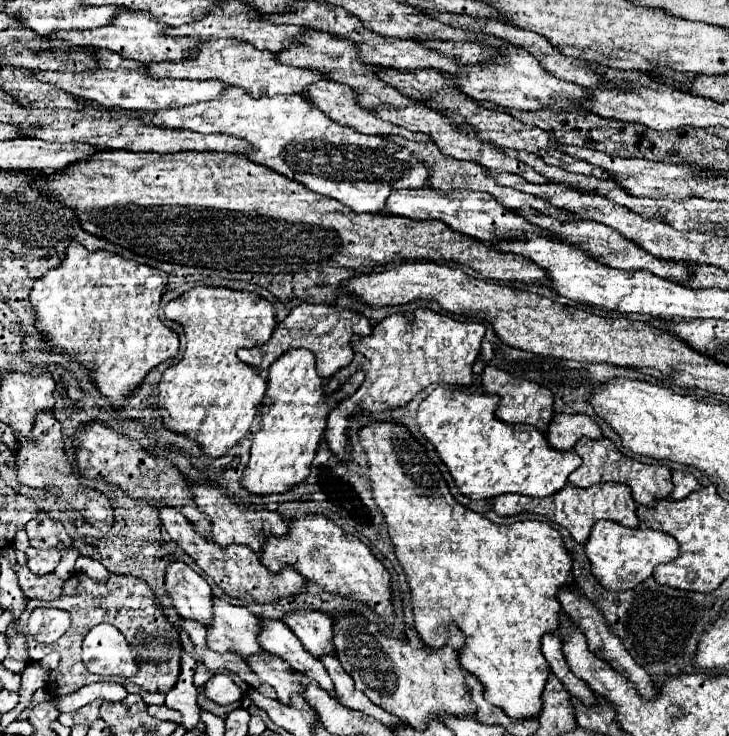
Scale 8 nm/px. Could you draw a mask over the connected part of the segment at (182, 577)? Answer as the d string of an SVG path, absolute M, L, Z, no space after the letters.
M167 562L165 594L167 602L177 610L179 616L197 620L205 626L211 622L211 588L185 562Z

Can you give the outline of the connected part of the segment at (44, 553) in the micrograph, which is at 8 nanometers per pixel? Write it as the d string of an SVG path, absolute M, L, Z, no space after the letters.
M27 548L25 554L29 560L29 570L39 576L53 572L61 560L61 550L57 548Z

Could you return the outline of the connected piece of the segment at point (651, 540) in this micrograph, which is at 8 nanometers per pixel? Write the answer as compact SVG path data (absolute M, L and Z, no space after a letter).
M597 520L591 528L589 540L585 542L585 554L591 562L591 574L599 580L599 584L603 588L607 588L607 590L629 590L629 588L635 588L645 578L649 578L657 564L671 562L673 558L677 558L679 546L677 546L677 540L673 536L659 532L659 530L653 530L653 528L627 528L627 526L621 526L617 522Z

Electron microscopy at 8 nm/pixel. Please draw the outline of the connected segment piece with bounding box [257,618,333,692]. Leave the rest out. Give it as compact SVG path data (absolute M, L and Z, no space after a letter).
M259 618L259 620L261 620L261 630L257 640L263 650L273 652L275 656L283 658L293 670L313 678L323 690L327 692L333 690L331 686L333 682L323 664L319 662L319 658L311 656L311 652L307 652L303 644L299 644L299 638L287 628L283 620L271 620L271 618Z

